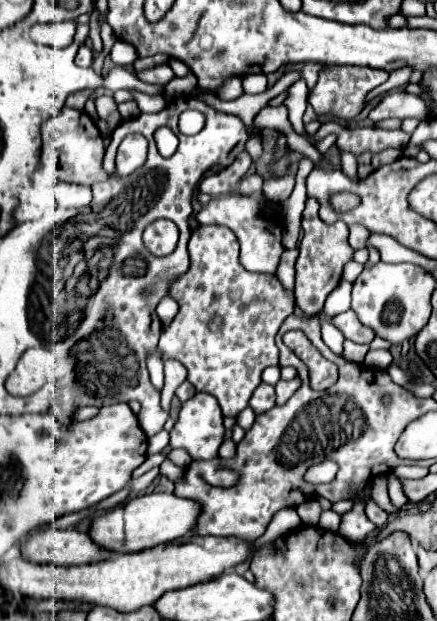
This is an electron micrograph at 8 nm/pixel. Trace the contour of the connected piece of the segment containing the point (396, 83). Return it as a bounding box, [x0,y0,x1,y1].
[368,67,412,101]

